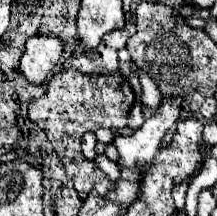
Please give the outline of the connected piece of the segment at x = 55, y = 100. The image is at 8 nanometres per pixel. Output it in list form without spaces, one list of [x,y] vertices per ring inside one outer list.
[[[62,68],[56,72],[46,84],[46,92],[42,98],[32,100],[28,106],[28,118],[44,130],[48,140],[52,142],[58,158],[62,160],[68,178],[74,184],[74,190],[82,196],[88,196],[92,190],[100,196],[110,192],[112,182],[108,176],[96,166],[96,162],[84,158],[80,142],[86,132],[96,132],[98,128],[124,128],[124,118],[134,104],[136,94],[128,78],[120,72],[112,74],[84,74],[74,68]]]

